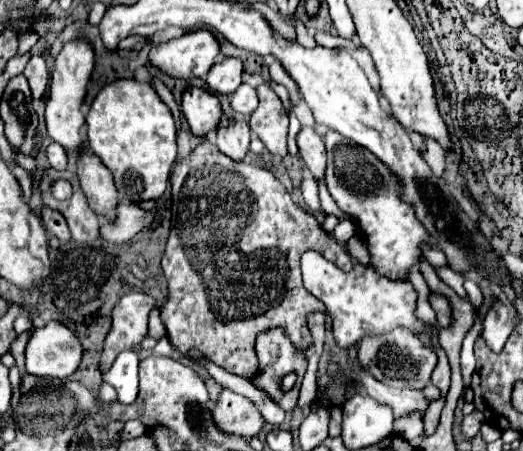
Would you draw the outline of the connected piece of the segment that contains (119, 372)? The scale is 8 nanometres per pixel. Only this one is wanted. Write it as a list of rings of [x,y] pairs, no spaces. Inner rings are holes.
[[[146,337],[138,349],[122,351],[116,357],[116,361],[112,363],[112,367],[102,373],[102,379],[116,389],[118,401],[124,401],[124,403],[136,401],[136,395],[138,395],[138,363],[140,363],[142,355],[146,355],[154,349],[154,341],[150,341],[150,339],[152,337]]]

